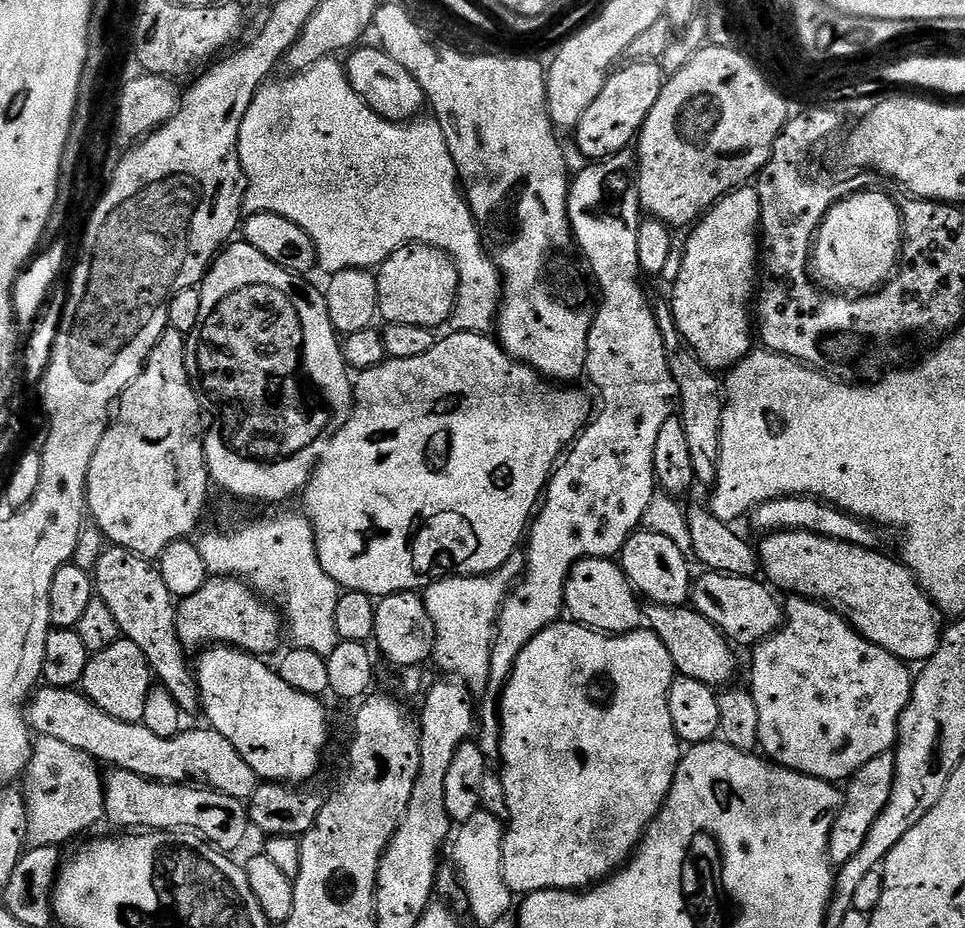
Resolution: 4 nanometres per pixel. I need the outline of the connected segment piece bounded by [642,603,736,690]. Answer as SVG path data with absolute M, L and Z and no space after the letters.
M649 603L642 612L643 619L651 631L662 638L662 646L670 650L677 673L686 678L694 678L703 684L709 684L714 690L731 685L736 676L736 656L733 645L714 625L696 612L692 606L662 606Z

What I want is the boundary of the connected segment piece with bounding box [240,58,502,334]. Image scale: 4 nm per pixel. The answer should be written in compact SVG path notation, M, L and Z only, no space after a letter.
M336 58L319 60L304 72L288 74L285 80L273 79L271 82L265 83L254 98L250 110L246 110L246 118L242 122L242 130L240 131L240 165L246 181L245 209L249 213L282 214L282 218L290 218L290 222L302 226L302 230L306 230L306 234L310 234L310 242L314 242L316 247L316 262L319 271L322 270L325 274L379 269L380 265L386 262L386 258L390 258L390 254L394 254L394 250L405 248L408 244L429 244L435 248L441 248L454 262L460 279L456 295L456 309L452 311L450 321L451 327L458 332L491 333L498 324L498 313L502 299L502 277L495 262L485 250L484 241L480 239L480 228L472 217L472 211L468 209L467 199L456 174L454 158L450 158L450 146L446 146L446 134L442 134L442 126L432 118L427 118L428 120L416 118L411 122L397 122L382 118L374 110L370 110L370 106L366 106L366 102L354 90L354 86L350 86L345 65L341 61L339 64L338 61L339 59Z

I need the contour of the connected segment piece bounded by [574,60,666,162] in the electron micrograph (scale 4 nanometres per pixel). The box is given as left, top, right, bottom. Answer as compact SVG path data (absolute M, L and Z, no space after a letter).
M636 60L623 68L617 67L602 86L598 98L590 102L586 114L574 129L576 148L588 162L608 160L612 156L633 147L639 137L640 127L646 122L658 94L662 94L666 73L659 63L651 60Z

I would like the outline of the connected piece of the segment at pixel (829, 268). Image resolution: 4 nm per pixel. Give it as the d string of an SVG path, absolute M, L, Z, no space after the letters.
M871 190L851 193L824 216L813 243L812 270L815 277L831 289L868 294L892 278L902 247L903 216L897 201Z

